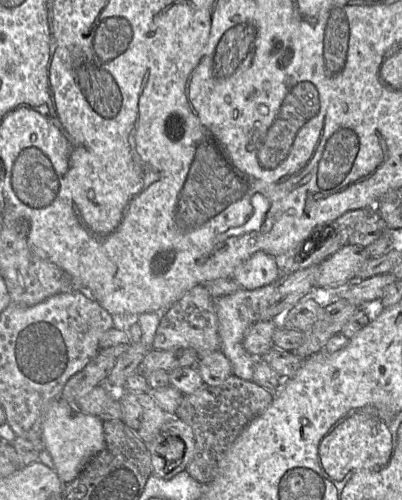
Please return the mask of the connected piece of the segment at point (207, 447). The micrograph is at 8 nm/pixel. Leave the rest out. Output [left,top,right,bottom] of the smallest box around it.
[175,374,275,484]

